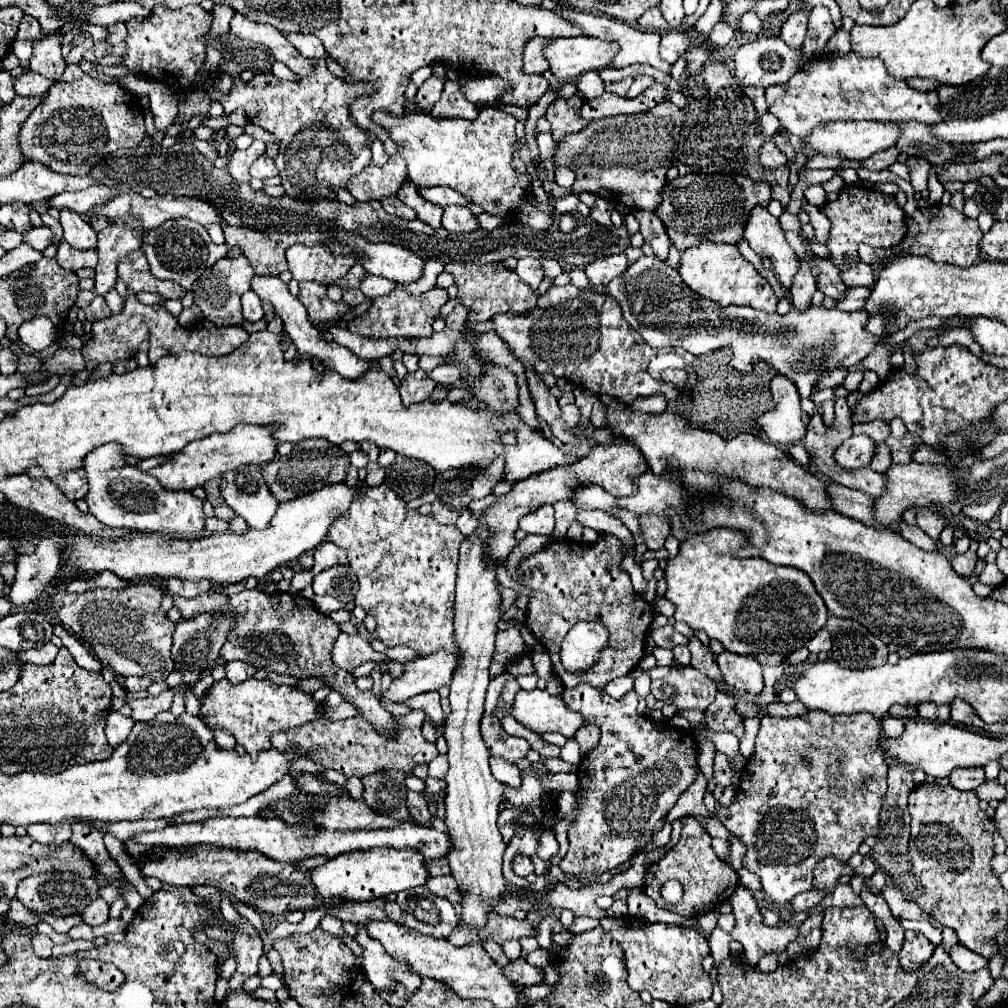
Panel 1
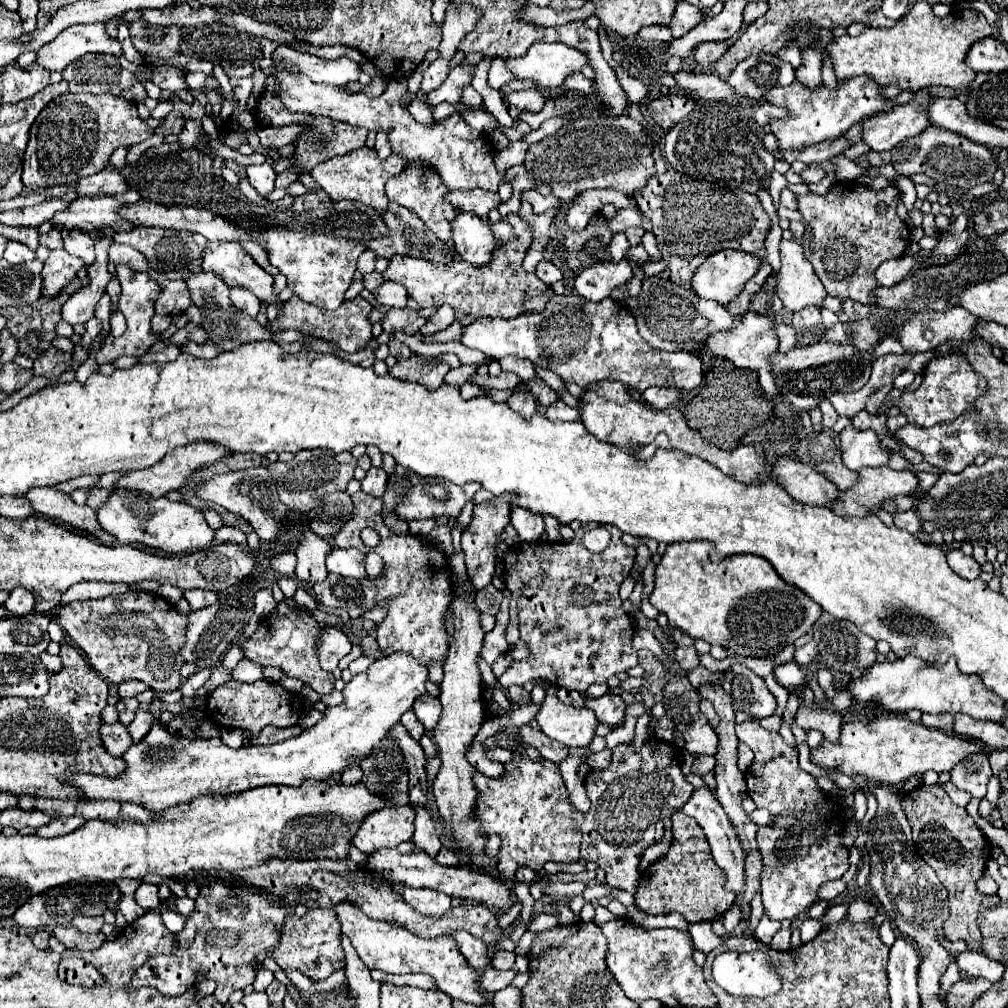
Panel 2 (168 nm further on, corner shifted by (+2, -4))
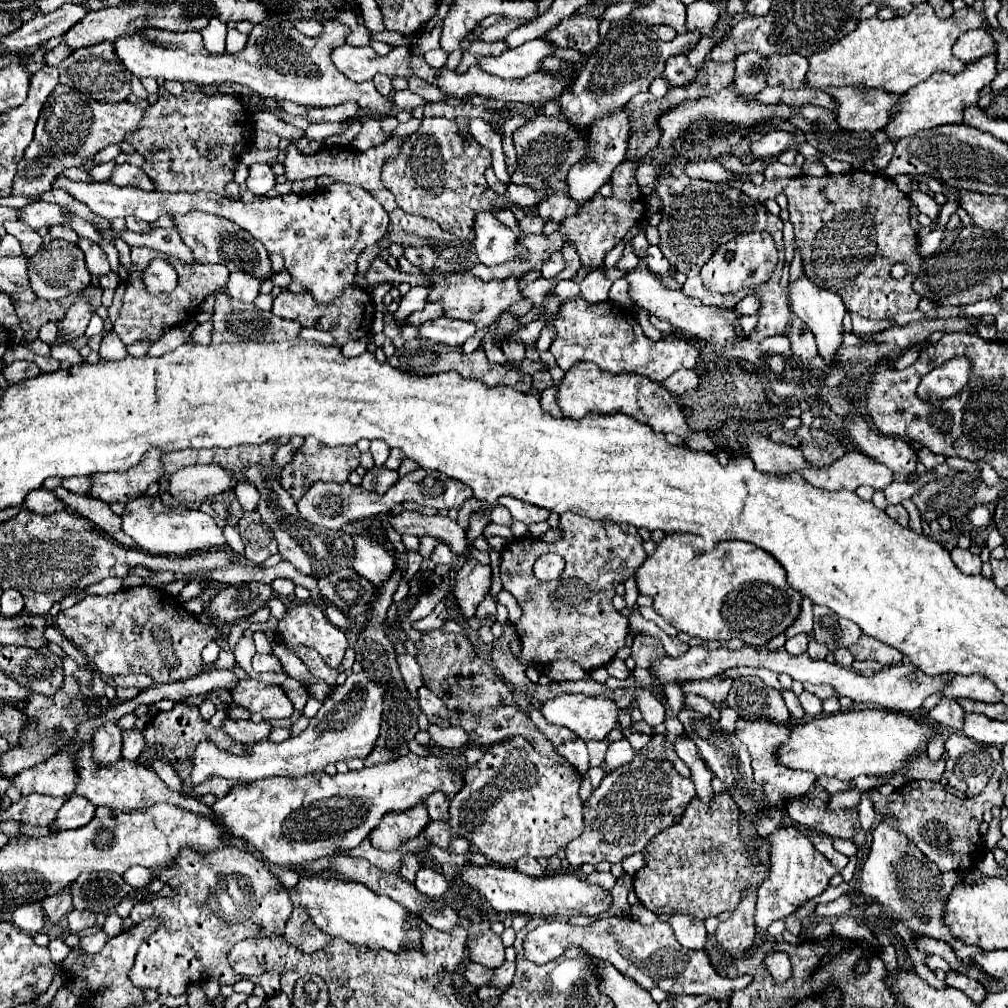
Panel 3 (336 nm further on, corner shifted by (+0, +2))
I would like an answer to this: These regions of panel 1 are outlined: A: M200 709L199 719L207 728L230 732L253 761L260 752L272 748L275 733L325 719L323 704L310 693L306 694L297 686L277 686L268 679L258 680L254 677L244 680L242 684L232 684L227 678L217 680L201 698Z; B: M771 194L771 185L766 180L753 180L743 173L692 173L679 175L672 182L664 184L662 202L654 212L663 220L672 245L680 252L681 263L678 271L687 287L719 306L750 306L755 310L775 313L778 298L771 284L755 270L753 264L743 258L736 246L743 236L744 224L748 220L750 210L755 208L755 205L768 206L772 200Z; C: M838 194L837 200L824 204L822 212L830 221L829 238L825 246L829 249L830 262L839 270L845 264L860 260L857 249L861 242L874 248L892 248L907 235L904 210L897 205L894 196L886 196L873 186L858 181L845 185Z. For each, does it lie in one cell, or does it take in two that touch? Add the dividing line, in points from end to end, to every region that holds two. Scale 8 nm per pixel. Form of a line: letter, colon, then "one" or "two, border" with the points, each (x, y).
A: one
B: two, border (736, 244), (703, 239), (696, 244), (684, 248), (680, 252)
C: one

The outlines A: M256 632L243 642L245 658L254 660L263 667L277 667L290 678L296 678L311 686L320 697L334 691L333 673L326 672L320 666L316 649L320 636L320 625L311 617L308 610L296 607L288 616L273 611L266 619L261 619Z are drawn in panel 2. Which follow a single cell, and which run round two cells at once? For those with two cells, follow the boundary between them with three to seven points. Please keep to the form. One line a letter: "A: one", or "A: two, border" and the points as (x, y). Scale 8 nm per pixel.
A: one

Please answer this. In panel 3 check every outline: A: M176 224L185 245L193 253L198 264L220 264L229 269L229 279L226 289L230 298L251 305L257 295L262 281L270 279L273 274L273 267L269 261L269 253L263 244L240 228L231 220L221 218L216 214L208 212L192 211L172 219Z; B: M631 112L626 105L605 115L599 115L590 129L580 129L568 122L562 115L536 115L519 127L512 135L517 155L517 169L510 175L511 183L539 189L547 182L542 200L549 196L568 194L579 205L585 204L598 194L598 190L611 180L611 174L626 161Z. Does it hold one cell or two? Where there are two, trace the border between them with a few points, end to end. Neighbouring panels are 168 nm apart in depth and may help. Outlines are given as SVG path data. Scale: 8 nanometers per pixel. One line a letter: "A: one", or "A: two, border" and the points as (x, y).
A: two, border (230, 273), (241, 270), (250, 273), (261, 281)
B: two, border (590, 129), (587, 144), (589, 156), (586, 160), (578, 161), (568, 171), (568, 193)

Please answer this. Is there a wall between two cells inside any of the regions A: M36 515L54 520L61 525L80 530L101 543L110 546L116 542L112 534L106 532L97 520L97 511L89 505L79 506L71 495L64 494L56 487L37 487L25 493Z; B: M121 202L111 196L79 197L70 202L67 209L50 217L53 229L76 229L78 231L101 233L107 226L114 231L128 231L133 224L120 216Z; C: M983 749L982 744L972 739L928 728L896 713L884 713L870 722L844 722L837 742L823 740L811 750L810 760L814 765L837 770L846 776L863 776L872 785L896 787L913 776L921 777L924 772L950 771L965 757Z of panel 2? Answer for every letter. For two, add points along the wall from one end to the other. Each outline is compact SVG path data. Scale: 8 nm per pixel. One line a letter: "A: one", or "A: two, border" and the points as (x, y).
A: one
B: one
C: one

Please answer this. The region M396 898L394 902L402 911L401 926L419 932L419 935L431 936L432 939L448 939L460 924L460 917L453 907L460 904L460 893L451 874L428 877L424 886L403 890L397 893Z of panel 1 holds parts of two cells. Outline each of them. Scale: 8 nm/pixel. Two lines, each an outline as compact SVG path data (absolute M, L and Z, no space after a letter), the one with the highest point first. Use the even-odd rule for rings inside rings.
M451 874L442 875L437 878L428 877L424 883L424 887L426 890L432 892L434 896L447 899L453 905L460 904L460 893Z
M424 886L397 893L394 901L402 911L401 926L432 939L448 939L460 924L454 905L425 889Z

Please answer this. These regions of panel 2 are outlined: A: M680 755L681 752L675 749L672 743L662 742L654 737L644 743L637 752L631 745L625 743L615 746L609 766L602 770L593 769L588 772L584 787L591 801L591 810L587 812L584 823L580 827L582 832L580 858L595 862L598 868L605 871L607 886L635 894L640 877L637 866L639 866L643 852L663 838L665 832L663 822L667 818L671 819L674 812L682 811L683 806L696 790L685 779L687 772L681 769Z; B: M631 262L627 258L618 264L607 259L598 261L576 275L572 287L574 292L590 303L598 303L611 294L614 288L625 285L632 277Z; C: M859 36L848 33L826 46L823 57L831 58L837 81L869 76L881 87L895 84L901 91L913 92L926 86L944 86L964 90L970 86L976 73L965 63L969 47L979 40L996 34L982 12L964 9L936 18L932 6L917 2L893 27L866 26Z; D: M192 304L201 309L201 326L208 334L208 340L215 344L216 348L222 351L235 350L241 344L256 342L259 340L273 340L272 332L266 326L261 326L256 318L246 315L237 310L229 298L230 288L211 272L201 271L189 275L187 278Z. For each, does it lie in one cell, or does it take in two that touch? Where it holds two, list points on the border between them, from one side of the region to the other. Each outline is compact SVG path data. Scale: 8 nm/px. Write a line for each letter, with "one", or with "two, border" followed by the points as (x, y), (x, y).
A: one
B: one
C: one
D: one

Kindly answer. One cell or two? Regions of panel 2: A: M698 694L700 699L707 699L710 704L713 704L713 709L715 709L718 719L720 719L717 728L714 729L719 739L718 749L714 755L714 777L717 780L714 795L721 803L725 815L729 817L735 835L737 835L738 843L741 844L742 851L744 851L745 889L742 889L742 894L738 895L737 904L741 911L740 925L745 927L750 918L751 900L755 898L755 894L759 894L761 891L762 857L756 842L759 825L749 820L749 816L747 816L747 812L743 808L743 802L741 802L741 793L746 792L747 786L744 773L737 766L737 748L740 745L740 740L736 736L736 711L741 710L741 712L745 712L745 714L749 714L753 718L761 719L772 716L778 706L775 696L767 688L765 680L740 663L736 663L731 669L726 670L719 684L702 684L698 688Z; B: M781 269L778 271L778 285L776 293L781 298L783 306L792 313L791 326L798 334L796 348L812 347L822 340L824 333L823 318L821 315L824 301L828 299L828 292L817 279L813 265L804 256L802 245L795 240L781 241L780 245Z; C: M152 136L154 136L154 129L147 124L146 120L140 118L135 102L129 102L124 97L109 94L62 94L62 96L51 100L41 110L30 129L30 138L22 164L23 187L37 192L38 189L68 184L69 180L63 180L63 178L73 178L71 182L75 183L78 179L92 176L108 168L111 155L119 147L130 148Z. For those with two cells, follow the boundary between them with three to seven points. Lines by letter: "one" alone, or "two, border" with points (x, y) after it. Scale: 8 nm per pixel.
A: two, border (719, 683), (729, 697), (736, 710)
B: two, border (819, 311), (814, 306), (807, 306), (792, 313)
C: one

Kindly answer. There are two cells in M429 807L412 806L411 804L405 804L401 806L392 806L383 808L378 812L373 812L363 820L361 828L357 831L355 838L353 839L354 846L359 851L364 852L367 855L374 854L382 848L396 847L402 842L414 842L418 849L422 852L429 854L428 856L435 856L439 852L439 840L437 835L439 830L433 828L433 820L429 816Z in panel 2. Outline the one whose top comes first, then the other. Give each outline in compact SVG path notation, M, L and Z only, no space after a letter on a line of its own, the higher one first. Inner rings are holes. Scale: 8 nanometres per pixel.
M411 804L383 808L363 820L353 839L354 846L367 855L382 848L411 842L415 832L416 810Z
M414 806L416 810L416 817L414 821L415 832L413 835L412 842L415 843L418 849L422 852L429 854L428 856L435 856L439 852L439 840L437 835L440 833L439 830L433 828L433 820L429 816L429 807L418 807Z

